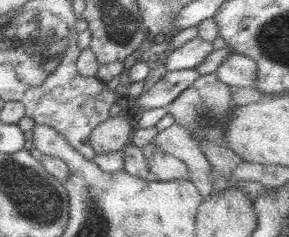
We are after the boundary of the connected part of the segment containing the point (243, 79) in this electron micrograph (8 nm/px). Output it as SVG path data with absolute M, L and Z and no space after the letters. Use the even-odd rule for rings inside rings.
M232 53L226 61L222 61L216 69L216 76L220 82L236 88L252 86L256 88L256 62L248 56Z

